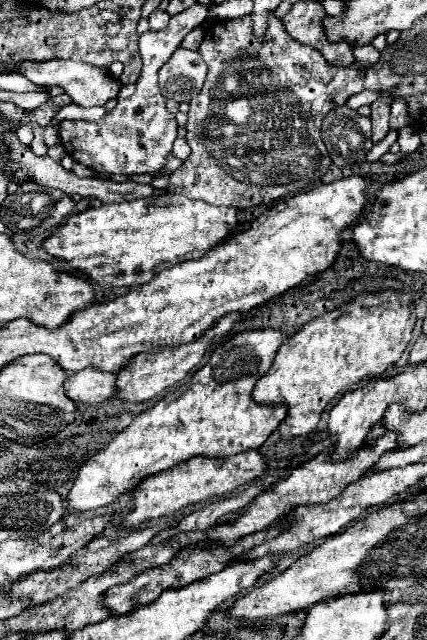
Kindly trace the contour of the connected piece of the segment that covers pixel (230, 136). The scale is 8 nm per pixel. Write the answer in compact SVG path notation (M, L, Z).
M250 17L232 19L230 37L214 39L212 35L206 35L198 51L208 65L208 75L200 95L190 101L186 141L192 147L192 153L170 175L168 189L170 193L180 193L188 199L202 199L210 205L236 209L268 207L278 199L308 191L330 169L332 159L320 133L322 121L326 113L344 105L348 97L364 91L360 69L376 63L380 57L370 43L354 47L358 65L332 65L318 49L296 43L276 17L270 17L268 31L262 39L252 33Z

